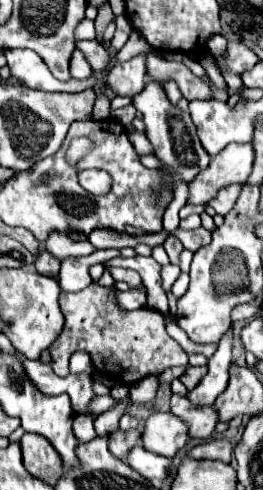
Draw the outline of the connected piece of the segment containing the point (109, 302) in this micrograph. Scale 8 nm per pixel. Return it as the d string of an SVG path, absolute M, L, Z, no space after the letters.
M91 283L77 293L61 293L61 311L65 315L65 327L57 341L49 347L51 367L59 377L69 375L69 357L75 351L87 351L95 369L119 383L131 385L147 375L159 375L167 367L185 367L187 353L165 331L163 315L155 309L143 307L137 311L121 311L115 289L99 287Z

